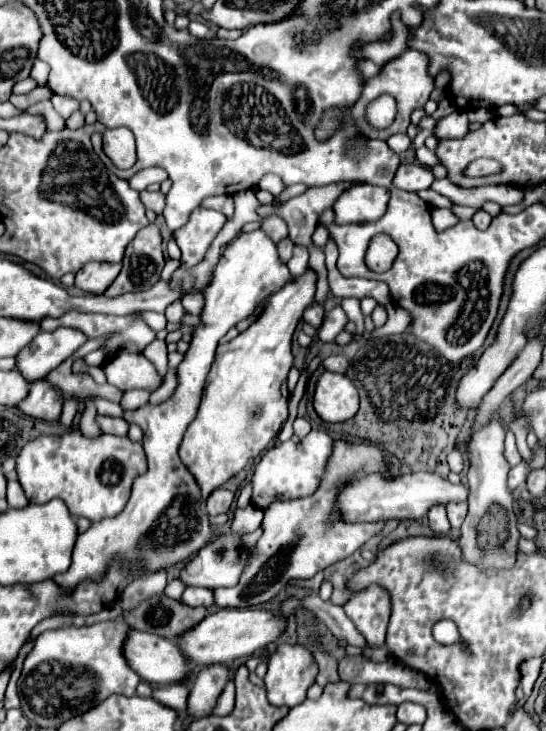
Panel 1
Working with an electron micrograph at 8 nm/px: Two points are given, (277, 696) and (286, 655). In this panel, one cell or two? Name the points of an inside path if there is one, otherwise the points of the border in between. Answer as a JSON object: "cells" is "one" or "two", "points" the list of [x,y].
{"cells":"one","points":[[283,685]]}

